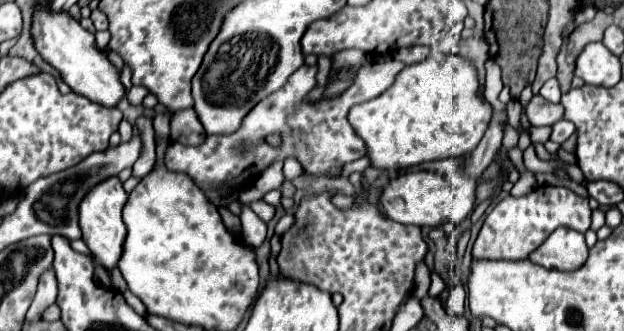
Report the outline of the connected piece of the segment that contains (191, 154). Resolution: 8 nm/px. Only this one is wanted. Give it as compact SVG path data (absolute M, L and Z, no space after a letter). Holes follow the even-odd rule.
M384 61L384 63L364 63L356 73L354 85L346 89L340 97L320 99L316 103L302 103L304 95L316 87L316 67L300 67L300 71L292 73L292 79L280 91L274 91L266 99L262 99L246 117L240 129L232 135L208 135L206 141L198 147L188 147L182 143L170 143L164 153L164 165L168 171L180 171L190 175L202 189L214 187L232 187L244 189L242 171L248 169L248 185L266 169L276 157L294 155L308 175L336 175L346 163L356 161L364 155L364 143L356 139L352 125L348 123L348 111L356 103L370 101L384 93L396 79L396 75L404 69L402 61ZM268 133L282 135L282 147L270 147L264 137Z

